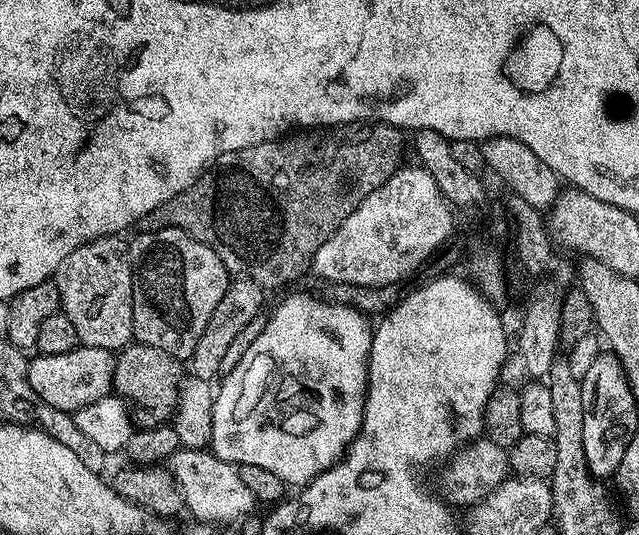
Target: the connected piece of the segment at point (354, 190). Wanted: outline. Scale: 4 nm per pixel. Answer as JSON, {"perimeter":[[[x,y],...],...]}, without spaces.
{"perimeter":[[[366,122],[361,126],[338,126],[333,130],[310,130],[305,134],[290,134],[285,138],[260,142],[256,146],[248,146],[244,150],[225,153],[222,159],[217,161],[213,167],[203,172],[202,177],[191,188],[184,190],[176,198],[156,206],[156,210],[141,216],[136,225],[137,231],[155,232],[165,228],[179,228],[187,232],[192,238],[204,242],[204,246],[216,250],[216,258],[220,258],[220,262],[224,262],[226,269],[235,277],[254,280],[264,290],[282,288],[285,284],[290,284],[293,280],[301,278],[302,271],[305,268],[307,271],[313,265],[316,250],[320,250],[320,246],[324,246],[326,239],[337,230],[344,218],[348,218],[356,206],[360,202],[364,202],[364,198],[368,198],[368,194],[372,194],[372,190],[376,190],[393,172],[398,171],[403,163],[402,136],[404,136],[403,129],[393,128],[391,124]]]}

